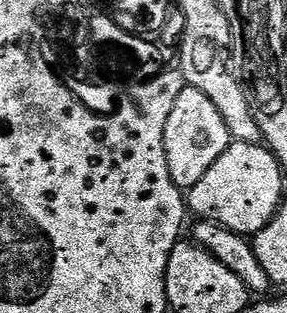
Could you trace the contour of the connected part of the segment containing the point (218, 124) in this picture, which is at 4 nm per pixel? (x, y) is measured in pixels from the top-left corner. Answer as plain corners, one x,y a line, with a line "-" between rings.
183,85
180,96
176,96
176,104
172,104
172,116
168,116
168,124
164,128
164,152
168,160
168,172
178,189
188,192
216,164
216,160
226,151
232,139
228,128
224,128
224,120
220,112
216,112
216,104
204,96
196,88

